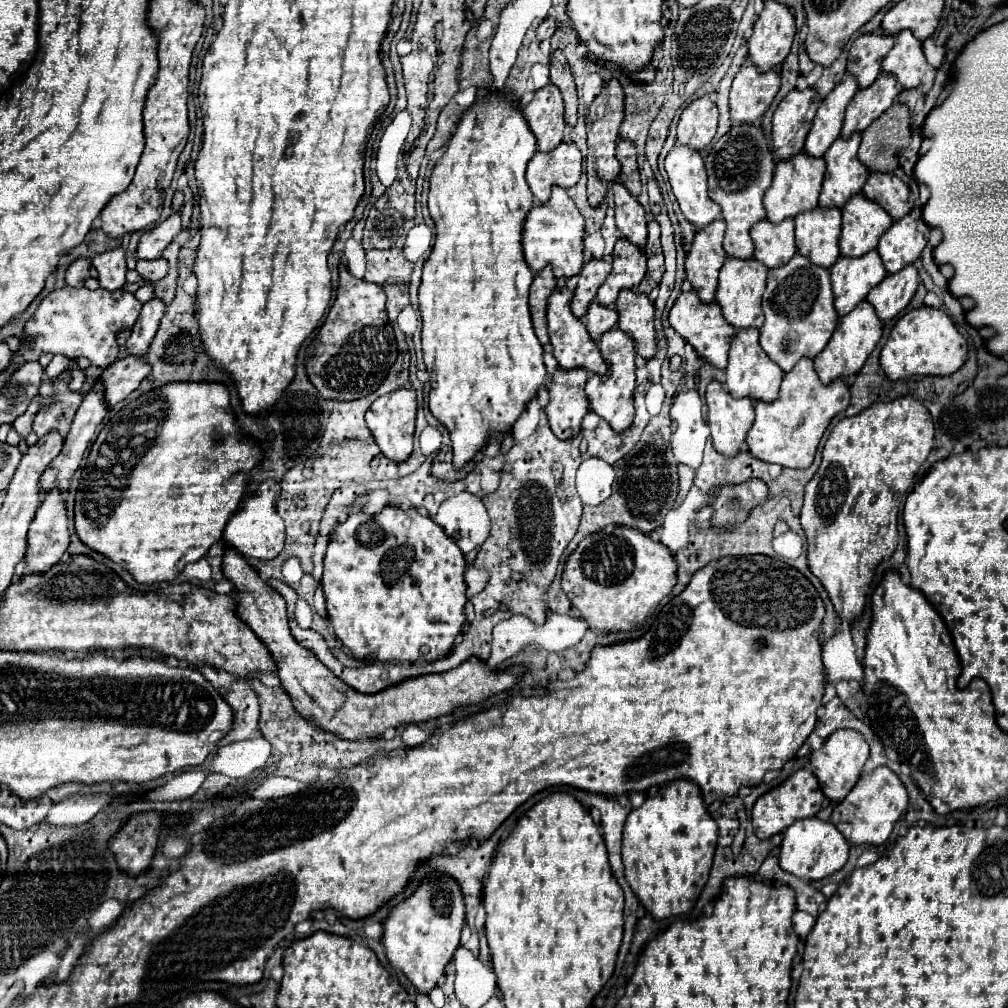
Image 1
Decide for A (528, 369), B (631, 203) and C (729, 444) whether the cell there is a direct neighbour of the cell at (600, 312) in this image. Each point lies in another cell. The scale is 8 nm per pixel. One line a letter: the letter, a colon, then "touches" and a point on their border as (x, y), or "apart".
A: apart
B: apart
C: apart

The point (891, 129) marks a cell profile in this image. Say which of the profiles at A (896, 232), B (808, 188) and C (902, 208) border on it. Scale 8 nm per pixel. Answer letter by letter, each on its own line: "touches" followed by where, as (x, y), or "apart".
A: apart
B: apart
C: touches (882, 171)

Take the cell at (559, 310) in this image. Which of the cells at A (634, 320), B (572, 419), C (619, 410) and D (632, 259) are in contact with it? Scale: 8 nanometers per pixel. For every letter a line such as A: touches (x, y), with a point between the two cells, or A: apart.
A: apart
B: touches (573, 367)
C: touches (603, 359)
D: apart

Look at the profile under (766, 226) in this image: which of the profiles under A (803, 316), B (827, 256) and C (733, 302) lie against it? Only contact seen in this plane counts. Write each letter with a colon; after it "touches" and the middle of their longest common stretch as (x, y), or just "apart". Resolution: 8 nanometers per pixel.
A: touches (784, 263)
B: touches (794, 235)
C: touches (760, 262)

